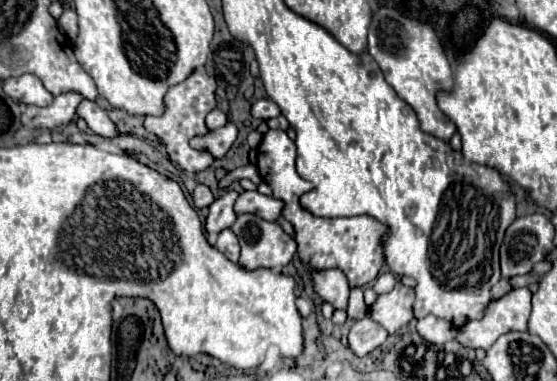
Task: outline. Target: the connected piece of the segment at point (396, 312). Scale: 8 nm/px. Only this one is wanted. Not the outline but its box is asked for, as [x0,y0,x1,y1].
[367,282,415,334]

